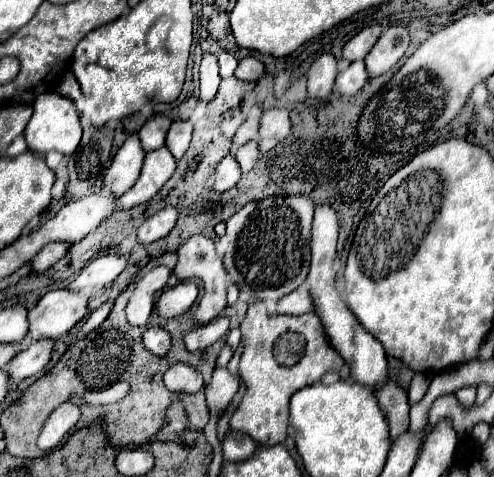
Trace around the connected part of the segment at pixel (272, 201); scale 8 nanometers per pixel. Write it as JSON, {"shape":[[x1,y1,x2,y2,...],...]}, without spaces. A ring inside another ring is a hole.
{"shape":[[272,196,246,204,226,222,228,250,224,268,232,282,260,300,280,300,308,276,310,268,310,224,314,202,304,196]]}

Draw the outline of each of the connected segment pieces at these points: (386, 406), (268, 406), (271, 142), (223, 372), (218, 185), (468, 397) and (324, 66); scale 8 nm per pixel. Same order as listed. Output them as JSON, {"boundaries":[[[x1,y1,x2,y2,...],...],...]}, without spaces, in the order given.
{"boundaries":[[[392,380,376,390,378,404,386,416,390,428,390,440,396,440,400,434,408,430,408,396,406,392,396,386]],[[240,360,239,376,246,382,246,394,230,420,230,430,246,432,260,446,274,446,284,442,290,396,296,390,318,382,326,372,336,370,342,364,344,360,298,360,292,366,280,366,276,360]],[[274,108,264,112,260,120,260,152,268,152,278,142,286,140,290,130,292,130,292,120,286,108]],[[216,367,211,381,206,385,206,400,208,408,216,414,222,416,226,406,230,404,232,396,239,389,240,378,229,372,227,368]],[[228,154,220,164,218,164,218,170,216,170,216,176,214,176,214,184,212,188,216,192,226,192,230,188,234,188,238,184,242,176,242,170,240,170,240,164,236,162,236,158,232,154]],[[464,386,460,390,456,390,454,394,460,402,460,406,464,408,474,408,474,402,476,402,476,386]],[[322,54,308,70,308,94,312,98,328,98,334,88,336,78,336,58,332,54]]]}

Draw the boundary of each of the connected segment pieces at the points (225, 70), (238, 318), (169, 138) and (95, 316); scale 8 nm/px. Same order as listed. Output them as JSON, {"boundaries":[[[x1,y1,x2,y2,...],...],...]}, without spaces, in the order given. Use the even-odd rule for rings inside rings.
{"boundaries":[[[222,50,222,52,218,54,218,64,220,64,220,76,222,76,222,78,230,78,230,76,234,74,234,70,236,70,238,60,234,58,234,54]],[[238,300,238,302,234,304,232,312,226,314,226,316,230,316,230,328,238,328,238,326,242,324,242,320,244,320,244,316,246,316,246,308,248,308,248,304,246,304,244,300]],[[172,122,168,134,166,134,166,148,172,152,172,156,176,160,180,160,188,146,190,146,190,138,192,138,192,124,190,122]],[[104,304,104,306,98,308,96,312,92,312,92,314,86,318,86,322,82,324,82,328,80,328,80,332,78,332,76,338,82,338,82,336,86,336,88,332,92,332,94,328,98,328,98,326,102,324,102,320,110,314,110,308,112,308,112,304]]]}

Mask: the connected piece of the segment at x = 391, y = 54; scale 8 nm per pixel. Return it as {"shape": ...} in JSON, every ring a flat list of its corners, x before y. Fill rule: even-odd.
{"shape":[[390,26,384,32,384,36,380,36,380,40,376,42,376,48,372,48,372,52,368,52,368,56,364,58,368,74,380,76,394,70,402,60,408,44,410,44,410,36,406,28]]}

